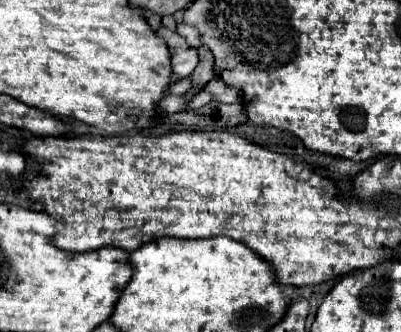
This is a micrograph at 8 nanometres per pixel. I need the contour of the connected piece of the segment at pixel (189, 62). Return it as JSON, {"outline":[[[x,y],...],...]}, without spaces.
{"outline":[[[159,28],[157,30],[157,36],[165,40],[165,44],[169,46],[169,54],[171,54],[171,68],[173,68],[173,74],[183,80],[187,78],[193,68],[197,66],[197,48],[191,48],[185,44],[185,40],[173,32],[173,30],[167,30],[167,28]]]}

